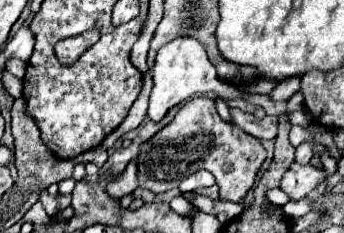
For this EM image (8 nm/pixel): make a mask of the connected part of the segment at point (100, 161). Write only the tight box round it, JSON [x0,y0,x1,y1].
[80,145,108,167]

